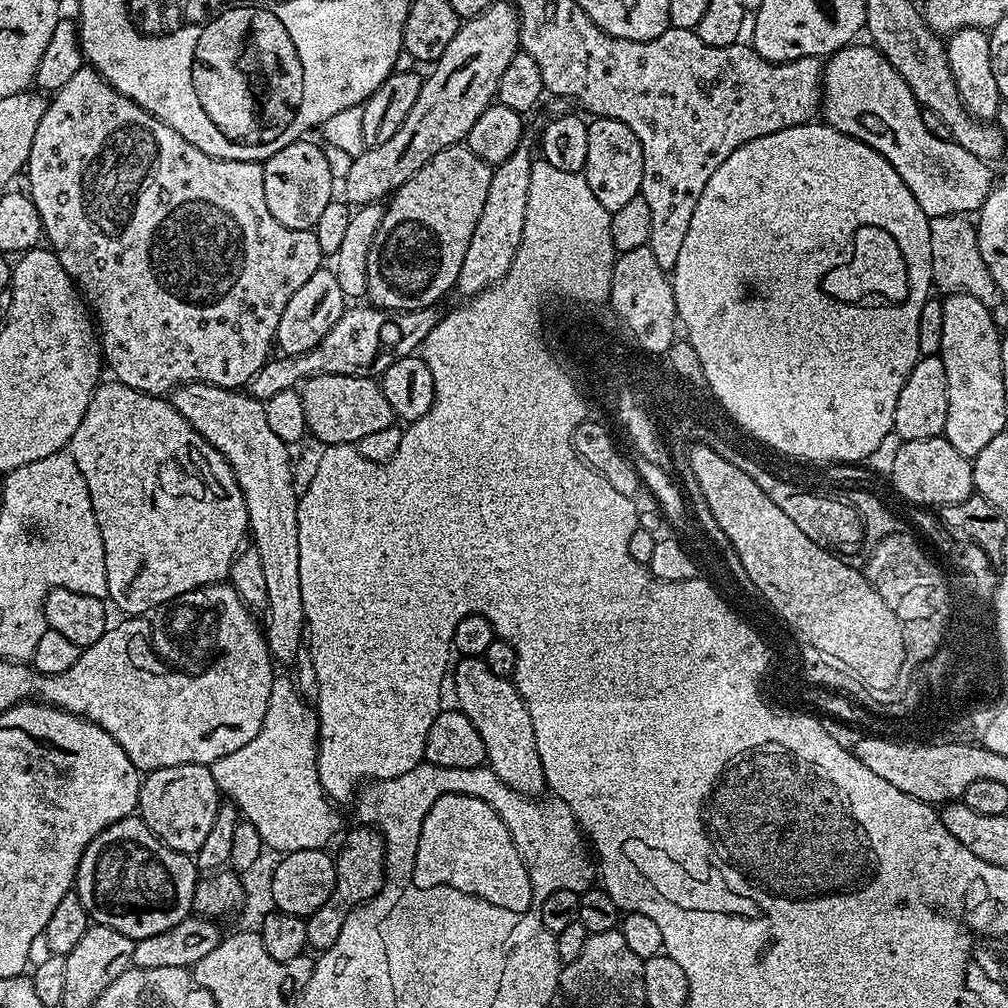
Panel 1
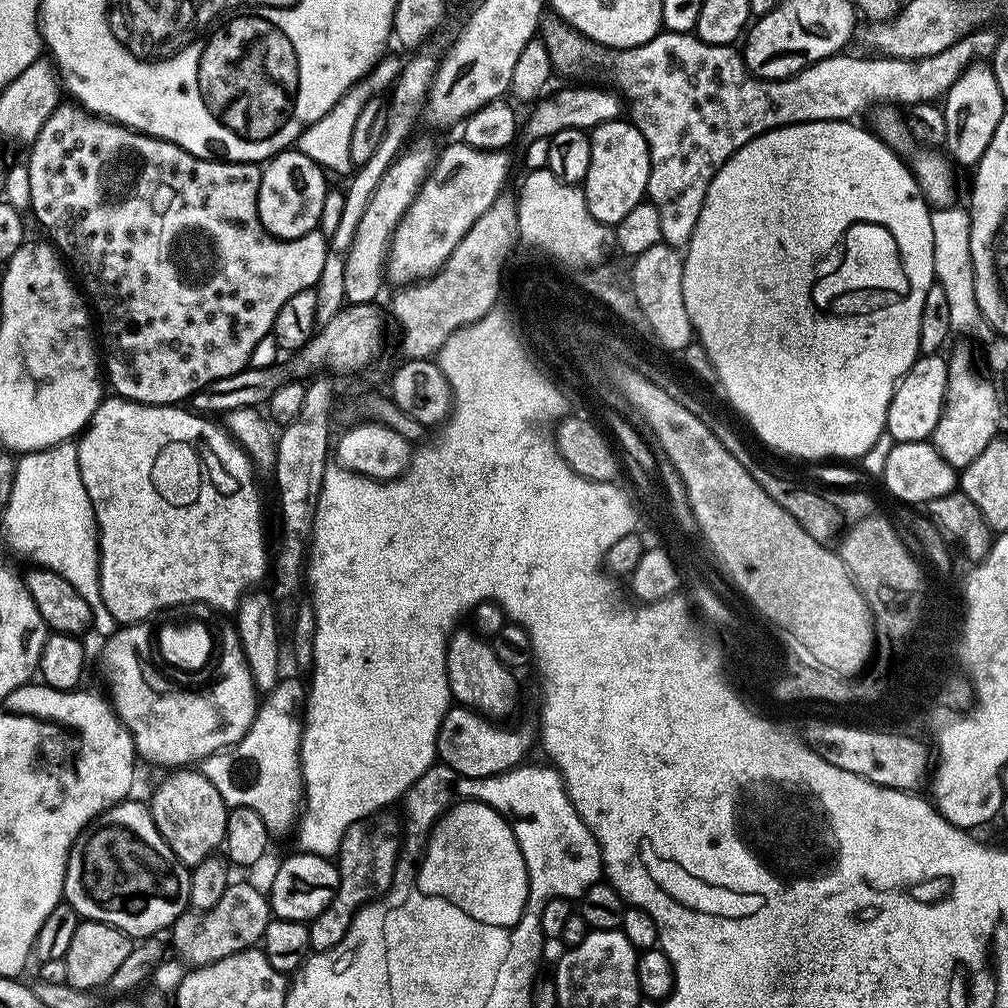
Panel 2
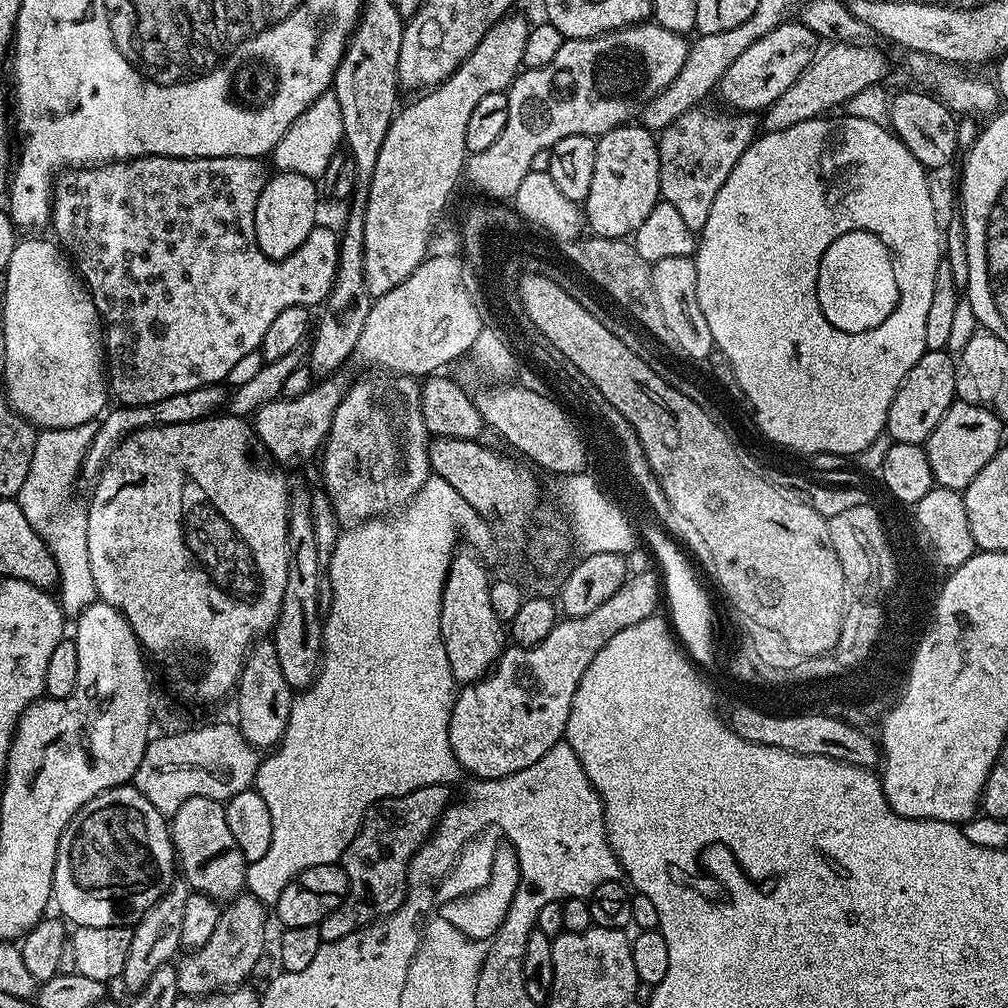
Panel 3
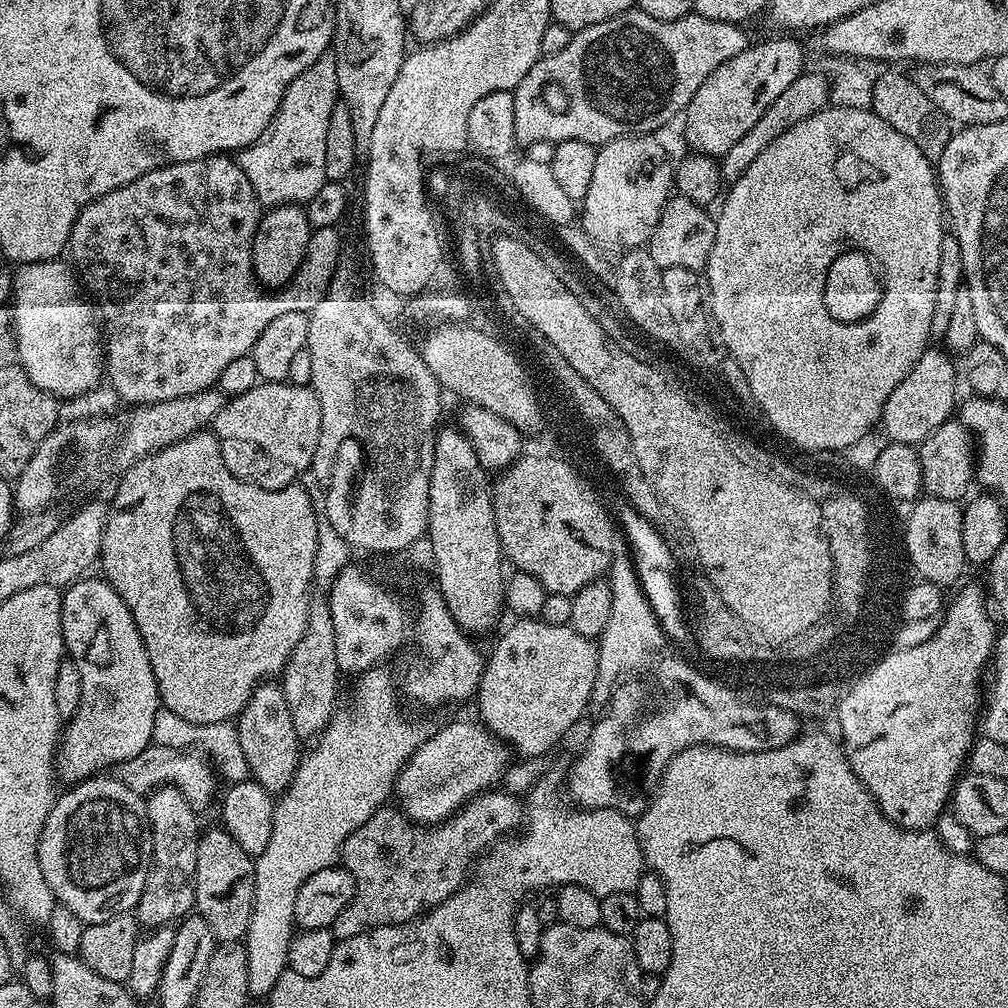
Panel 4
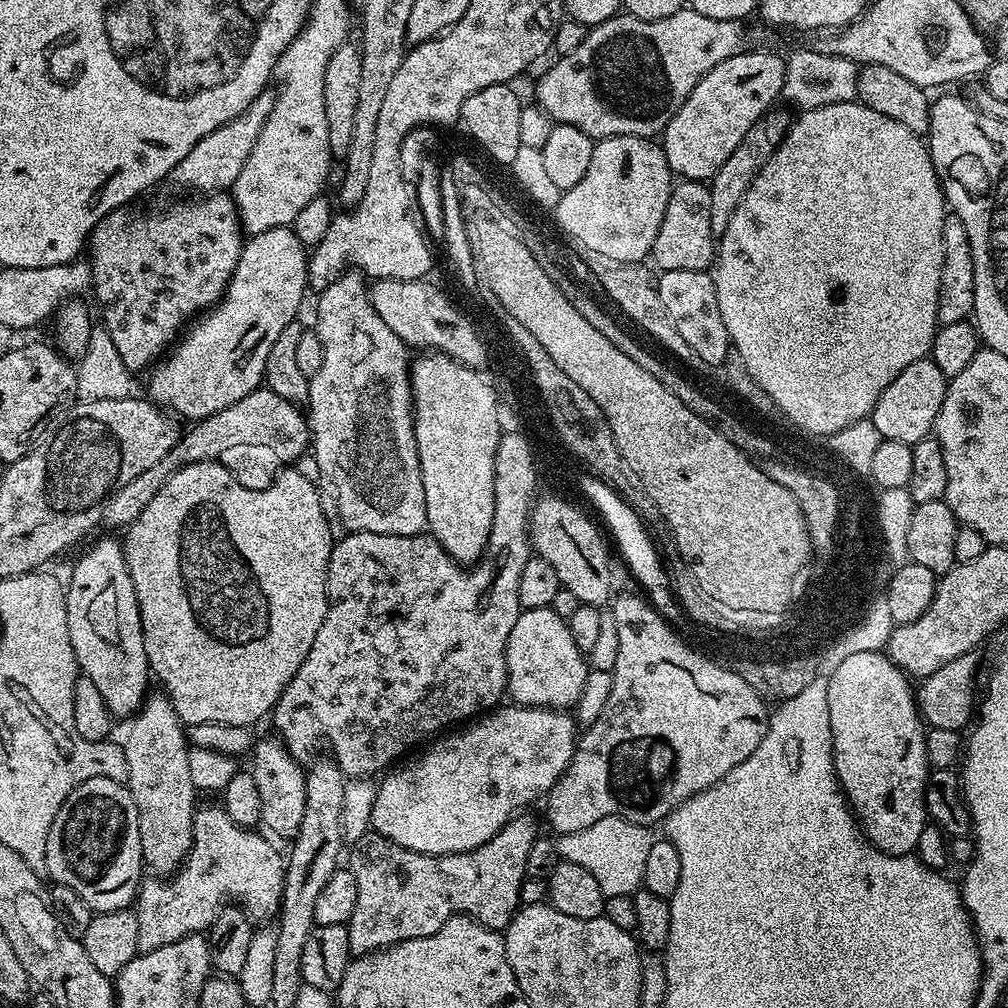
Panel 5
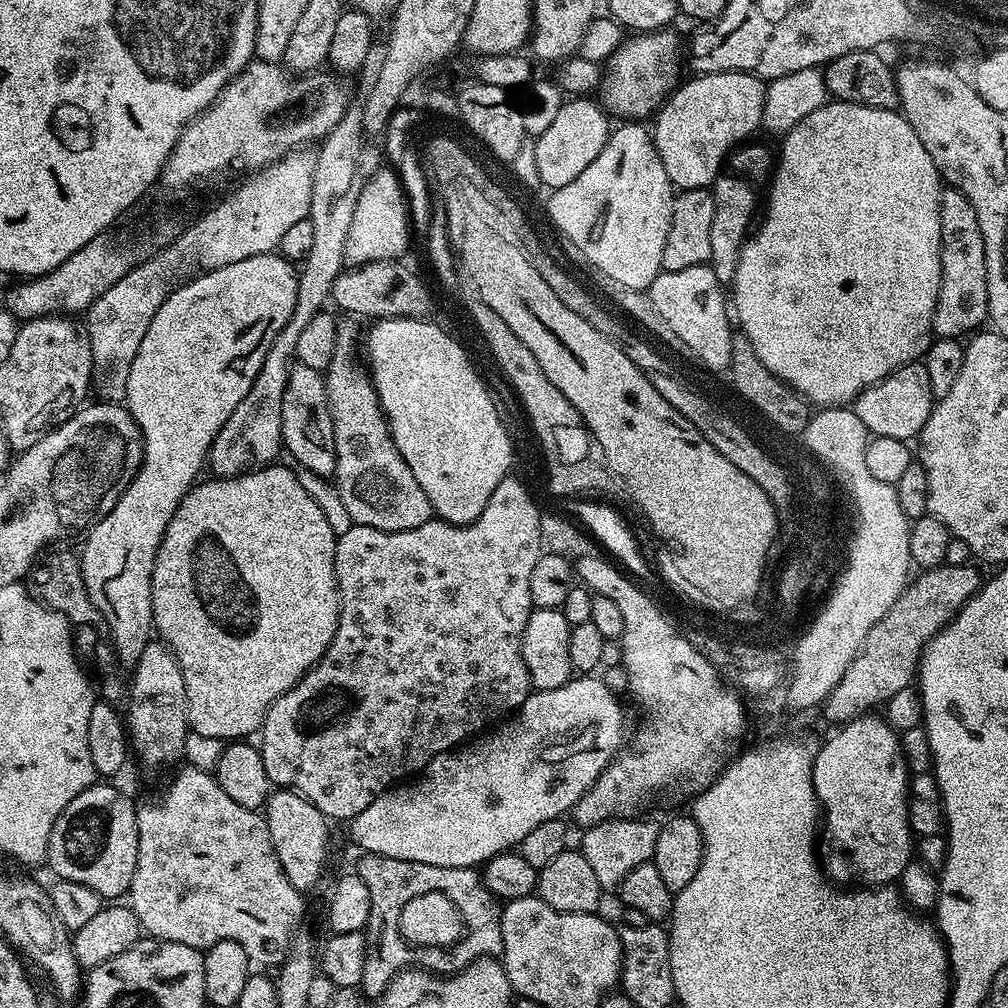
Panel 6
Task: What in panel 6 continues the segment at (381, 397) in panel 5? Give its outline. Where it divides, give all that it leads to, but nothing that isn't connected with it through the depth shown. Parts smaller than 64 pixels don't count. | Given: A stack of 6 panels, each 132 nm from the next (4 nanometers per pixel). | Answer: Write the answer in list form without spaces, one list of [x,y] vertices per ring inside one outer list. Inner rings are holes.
[[[352,324],[336,325],[336,357],[327,369],[326,379],[336,447],[334,485],[350,512],[352,523],[401,532],[433,519],[432,504],[394,446],[376,387],[361,361],[360,364],[356,361],[356,328]]]

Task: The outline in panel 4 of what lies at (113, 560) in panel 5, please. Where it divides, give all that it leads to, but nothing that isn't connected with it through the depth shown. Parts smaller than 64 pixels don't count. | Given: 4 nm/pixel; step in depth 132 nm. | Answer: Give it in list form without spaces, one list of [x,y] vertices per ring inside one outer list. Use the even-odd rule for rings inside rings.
[[[82,578],[63,589],[60,605],[64,647],[70,650],[71,659],[77,661],[82,674],[82,702],[78,710],[67,717],[62,728],[62,743],[58,748],[58,776],[75,786],[81,780],[95,777],[103,768],[115,769],[130,758],[138,758],[142,750],[153,743],[155,712],[162,706],[158,686],[154,682],[154,670],[150,670],[150,658],[146,646],[126,602],[103,578]]]

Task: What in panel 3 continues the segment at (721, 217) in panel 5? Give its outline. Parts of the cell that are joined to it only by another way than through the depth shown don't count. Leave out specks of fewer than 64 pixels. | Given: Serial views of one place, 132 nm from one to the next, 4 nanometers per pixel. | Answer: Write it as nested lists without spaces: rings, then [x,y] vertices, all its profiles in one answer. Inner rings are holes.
[[[833,43],[826,48],[828,49],[825,52],[823,49],[809,64],[808,69],[793,82],[790,90],[786,90],[786,94],[782,94],[769,108],[763,109],[764,132],[786,130],[798,122],[814,120],[831,113],[844,106],[859,91],[886,81],[888,56],[880,46]]]

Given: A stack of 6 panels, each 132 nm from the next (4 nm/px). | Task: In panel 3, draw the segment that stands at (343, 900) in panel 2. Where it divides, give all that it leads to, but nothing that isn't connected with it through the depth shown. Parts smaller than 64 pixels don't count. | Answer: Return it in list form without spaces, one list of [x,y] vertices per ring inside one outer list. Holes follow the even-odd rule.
[[[447,784],[422,786],[410,794],[375,801],[363,813],[360,829],[352,833],[350,846],[346,846],[342,857],[342,867],[348,879],[348,897],[318,925],[321,941],[346,938],[346,934],[354,934],[368,924],[374,924],[393,916],[406,903],[404,891],[407,890],[408,884],[410,885],[410,869],[413,867],[414,857],[419,848],[428,843],[432,833],[436,831],[437,824],[440,823],[440,817],[449,807],[448,792],[450,788]]]

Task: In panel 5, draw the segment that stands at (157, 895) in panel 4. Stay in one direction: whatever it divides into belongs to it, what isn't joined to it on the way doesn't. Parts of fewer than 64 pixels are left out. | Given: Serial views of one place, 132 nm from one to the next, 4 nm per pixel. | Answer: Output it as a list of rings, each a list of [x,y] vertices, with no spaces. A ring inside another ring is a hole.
[[[157,692],[145,697],[140,711],[131,719],[131,724],[125,740],[122,740],[124,750],[124,770],[128,772],[126,786],[131,790],[131,797],[138,810],[139,837],[142,840],[142,852],[147,869],[152,869],[155,875],[170,876],[179,871],[193,846],[193,818],[197,813],[194,806],[198,797],[197,788],[190,777],[189,751],[185,727],[177,718],[176,711],[167,695]]]

